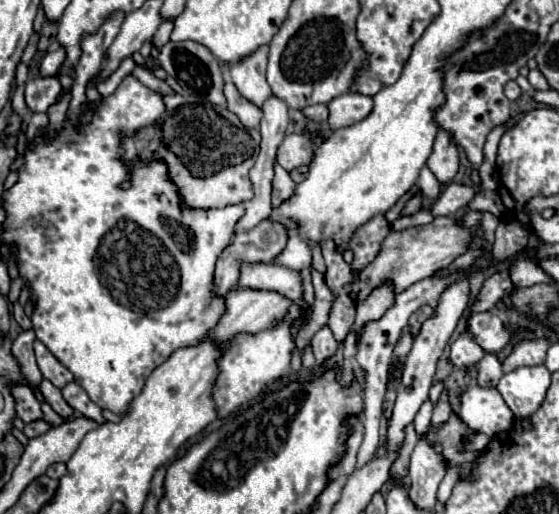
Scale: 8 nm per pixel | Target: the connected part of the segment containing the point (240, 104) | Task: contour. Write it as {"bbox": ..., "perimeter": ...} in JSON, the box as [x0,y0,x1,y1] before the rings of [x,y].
{"bbox":[225,81,263,127],"perimeter":[[[231,81],[225,83],[225,97],[227,97],[227,109],[233,111],[245,127],[259,127],[259,119],[263,117],[261,109],[251,101],[243,99]]]}

